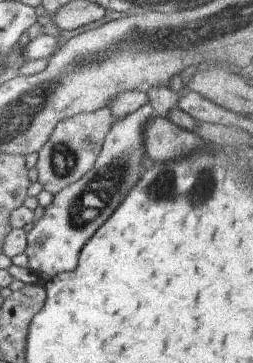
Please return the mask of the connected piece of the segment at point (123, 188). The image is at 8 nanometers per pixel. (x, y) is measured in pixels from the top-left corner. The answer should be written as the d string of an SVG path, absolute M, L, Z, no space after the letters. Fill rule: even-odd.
M145 103L135 112L115 119L103 136L103 144L93 166L79 180L53 194L49 204L43 208L42 216L26 229L24 254L29 268L39 272L43 278L56 278L77 266L81 247L99 228L99 224L107 220L115 204L119 204L123 192L127 192L127 188L143 174L143 126L154 116L151 105Z

